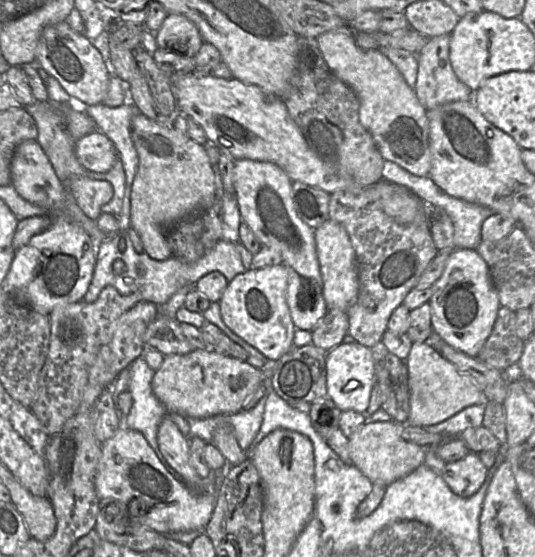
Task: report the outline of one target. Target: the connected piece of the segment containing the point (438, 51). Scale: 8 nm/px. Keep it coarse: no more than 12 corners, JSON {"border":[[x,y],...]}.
{"border":[[450,35],[417,54],[414,90],[427,112],[473,100],[450,64]]}

